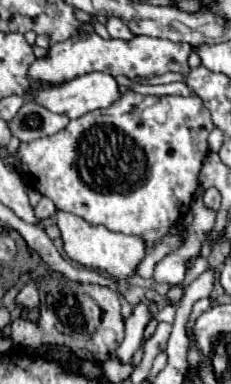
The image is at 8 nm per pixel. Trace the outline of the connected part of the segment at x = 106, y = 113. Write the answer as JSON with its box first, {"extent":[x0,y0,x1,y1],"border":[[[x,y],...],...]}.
{"extent":[16,91,214,247],"border":[[[126,91],[110,107],[90,111],[90,113],[70,121],[68,127],[64,127],[62,131],[58,131],[52,137],[40,137],[40,139],[34,139],[34,141],[28,141],[28,143],[20,143],[20,147],[16,151],[18,171],[26,181],[36,179],[36,191],[50,197],[60,211],[74,213],[74,215],[84,217],[86,221],[90,221],[94,225],[104,225],[110,231],[120,231],[120,233],[126,233],[126,235],[142,235],[146,245],[154,247],[170,231],[170,227],[174,223],[178,223],[178,219],[182,219],[188,213],[188,203],[190,203],[194,191],[198,189],[198,173],[200,173],[202,163],[208,155],[208,135],[210,135],[212,127],[214,127],[212,115],[204,107],[202,99],[196,97],[196,95],[190,95],[190,97],[154,97],[154,95],[140,95],[136,91]]]}

